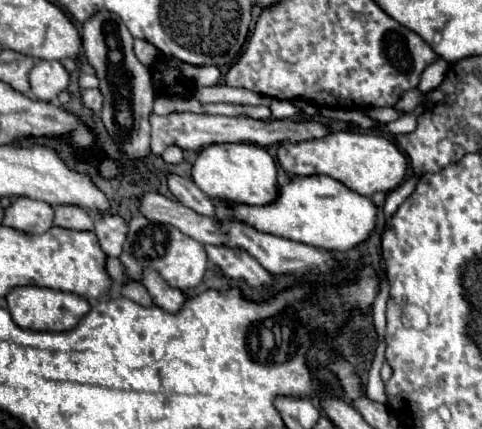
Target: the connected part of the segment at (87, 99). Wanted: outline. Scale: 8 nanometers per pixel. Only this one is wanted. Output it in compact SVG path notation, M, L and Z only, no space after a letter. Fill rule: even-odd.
M98 88L96 90L82 90L82 98L84 98L84 104L88 108L92 108L94 112L100 112L102 110L104 96L102 96L102 92Z

